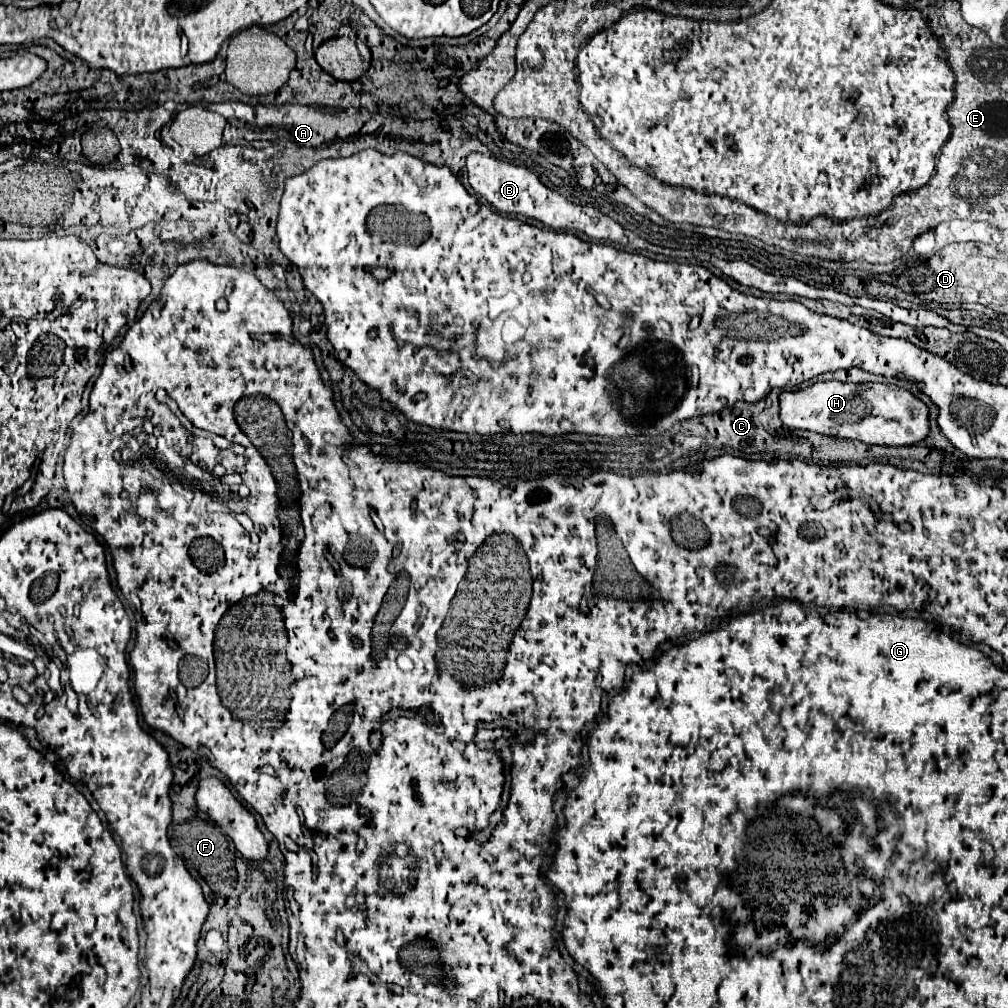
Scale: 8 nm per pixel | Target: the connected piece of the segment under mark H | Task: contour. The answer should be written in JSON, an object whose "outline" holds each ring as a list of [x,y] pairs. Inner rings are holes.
{"outline":[[[817,381],[805,389],[783,391],[779,395],[779,417],[789,429],[805,429],[821,435],[855,439],[869,445],[911,445],[929,433],[929,409],[909,391],[885,383],[843,383],[843,381]]]}

